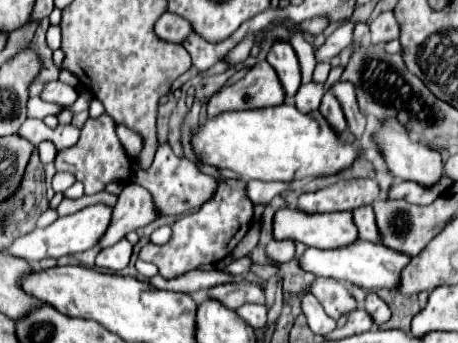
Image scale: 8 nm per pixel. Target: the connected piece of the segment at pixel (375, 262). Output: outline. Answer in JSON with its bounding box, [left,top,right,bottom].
[299,241,411,291]

